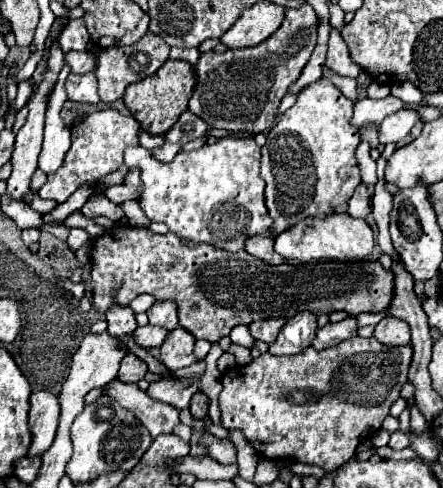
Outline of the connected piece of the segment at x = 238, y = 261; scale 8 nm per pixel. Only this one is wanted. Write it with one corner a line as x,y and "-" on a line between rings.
115,226
111,230
105,230
99,238
93,240
93,250
89,252
89,264
91,264
91,284
93,284
93,306
99,312
107,312
113,306
129,306
129,302
133,298
137,298
139,294
153,294
157,300
173,300
177,304
179,310
179,326
183,326
185,330
189,330
195,338
203,338
209,342
219,342
223,336
227,336
231,332
233,326
237,324
251,324
255,320
265,320
265,318
293,318
297,312
313,312
313,314
331,314
335,310
343,310
349,316
353,314
361,314
361,312
387,312
391,302
393,302
393,286
395,286
395,274
393,270
385,270
381,266
379,260
353,260
353,262
315,262
315,264
299,264
299,266
291,266
291,264
281,264
281,266
271,266
265,264
257,258
253,258
247,252
225,252
225,250
217,250
209,244
193,244
189,240
181,240
175,234
153,234
147,228
135,228
135,226

